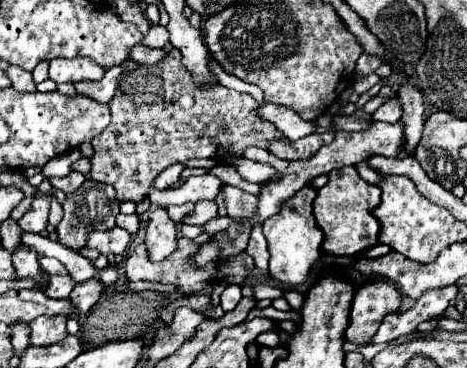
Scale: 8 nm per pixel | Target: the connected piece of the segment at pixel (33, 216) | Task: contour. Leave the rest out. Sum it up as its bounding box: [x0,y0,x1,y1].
[17,192,53,232]

